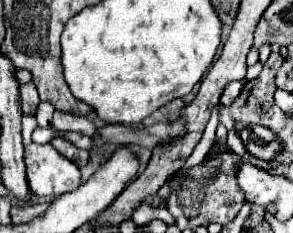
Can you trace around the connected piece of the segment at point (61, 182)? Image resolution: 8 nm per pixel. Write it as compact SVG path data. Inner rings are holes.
M29 144L25 148L25 166L31 192L43 198L71 192L81 184L79 168L51 144Z

